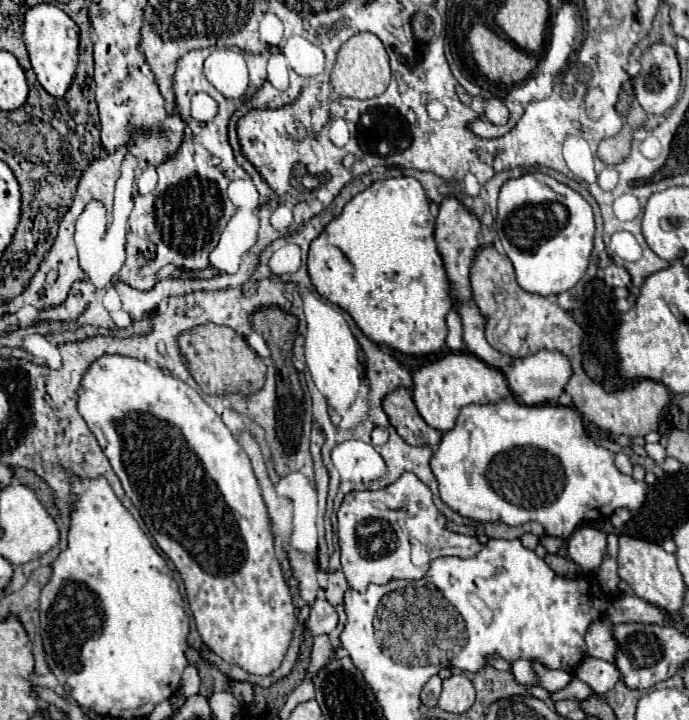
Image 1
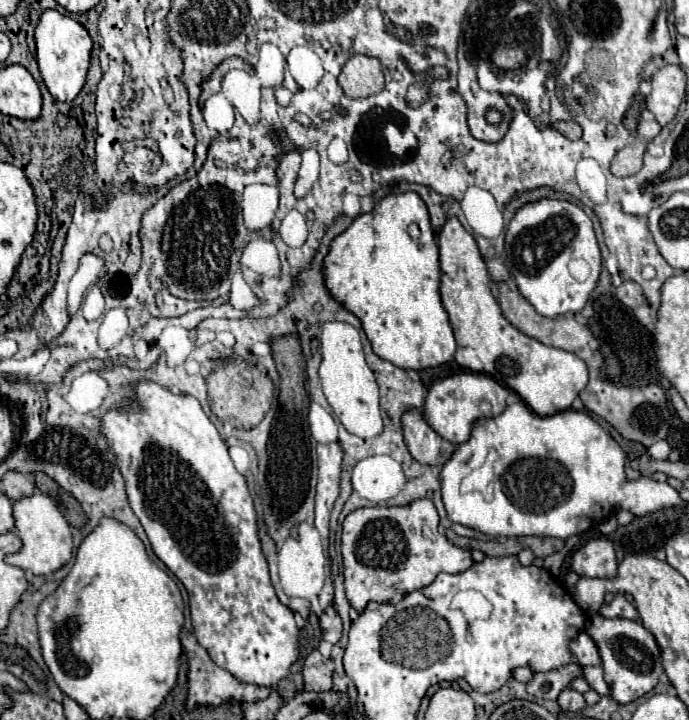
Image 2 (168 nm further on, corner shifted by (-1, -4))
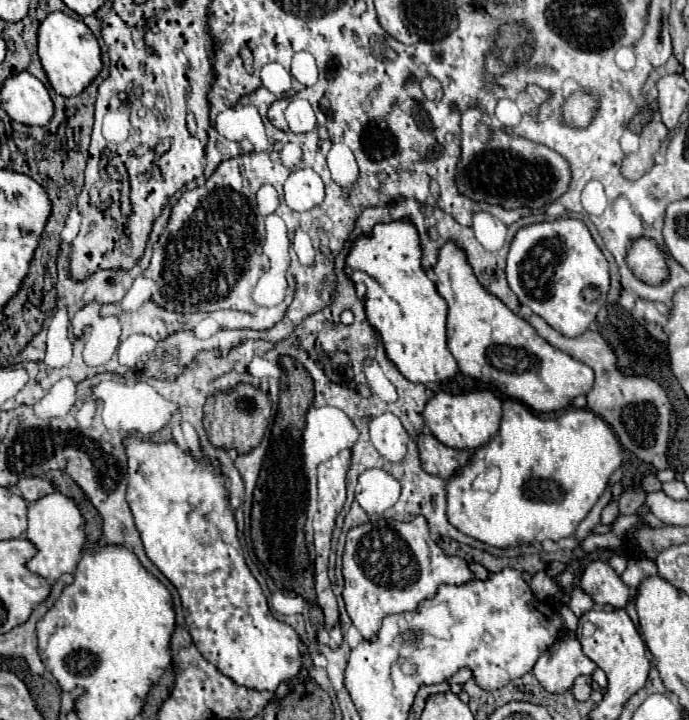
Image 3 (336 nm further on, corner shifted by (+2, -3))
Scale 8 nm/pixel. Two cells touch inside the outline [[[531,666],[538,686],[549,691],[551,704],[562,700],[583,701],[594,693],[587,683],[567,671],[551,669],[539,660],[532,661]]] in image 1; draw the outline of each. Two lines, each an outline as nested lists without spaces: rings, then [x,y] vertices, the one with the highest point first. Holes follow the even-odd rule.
[[[539,660],[532,661],[531,666],[538,680],[538,686],[543,687],[550,694],[565,688],[573,676],[571,673],[567,673],[567,671],[551,669]]]
[[[573,675],[565,688],[550,694],[550,703],[555,704],[557,701],[562,700],[583,701],[584,699],[588,699],[593,693],[593,690],[587,683]]]

